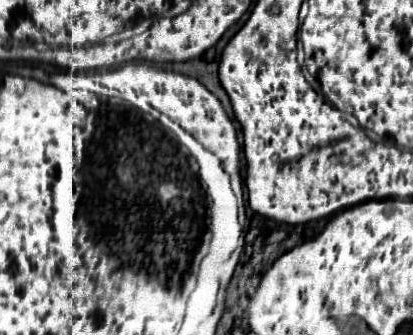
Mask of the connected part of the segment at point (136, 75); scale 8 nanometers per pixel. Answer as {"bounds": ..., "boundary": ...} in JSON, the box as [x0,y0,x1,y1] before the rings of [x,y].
{"bounds":[118,63,240,171],"boundary":[[[136,63],[120,67],[118,73],[120,73],[118,81],[122,81],[122,91],[136,89],[136,93],[144,93],[154,109],[158,109],[160,113],[168,115],[172,121],[182,125],[182,129],[192,133],[200,145],[204,145],[210,153],[214,153],[222,161],[224,171],[240,171],[240,145],[236,139],[236,127],[222,109],[218,97],[210,93],[198,79],[192,79],[176,71],[164,71],[160,67],[136,65]]]}

